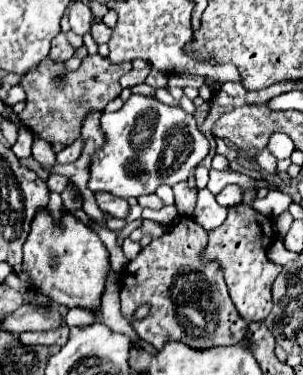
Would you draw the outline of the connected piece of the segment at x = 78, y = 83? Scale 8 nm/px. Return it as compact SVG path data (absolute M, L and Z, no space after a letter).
M100 54L86 56L78 70L66 72L64 62L54 62L48 56L34 68L30 74L22 76L20 86L26 92L26 108L18 114L20 122L30 128L34 134L38 134L42 140L50 144L64 144L70 146L80 130L82 130L82 118L86 116L86 110L100 110L104 112L106 104L120 96L120 76L132 70L132 62L120 62L114 64L108 58L102 58Z

